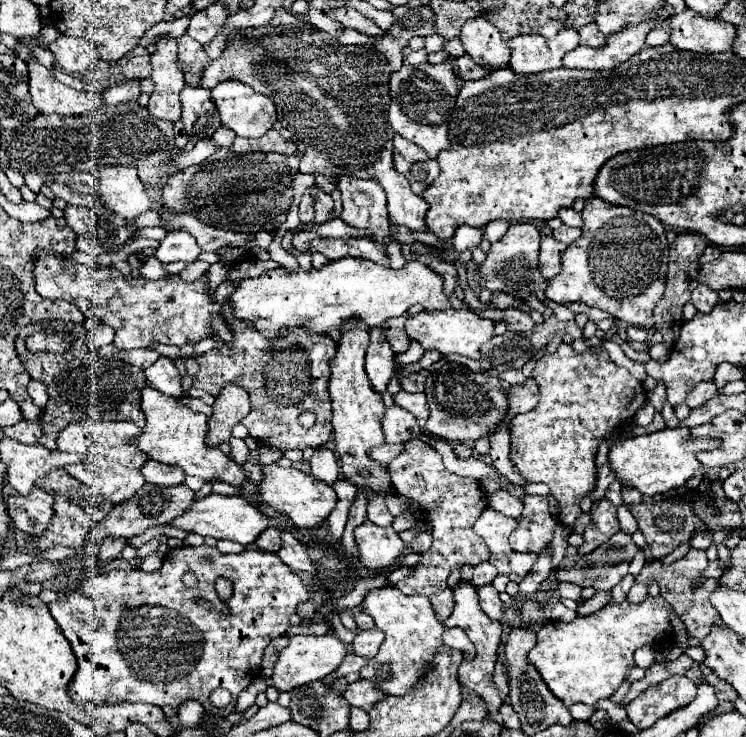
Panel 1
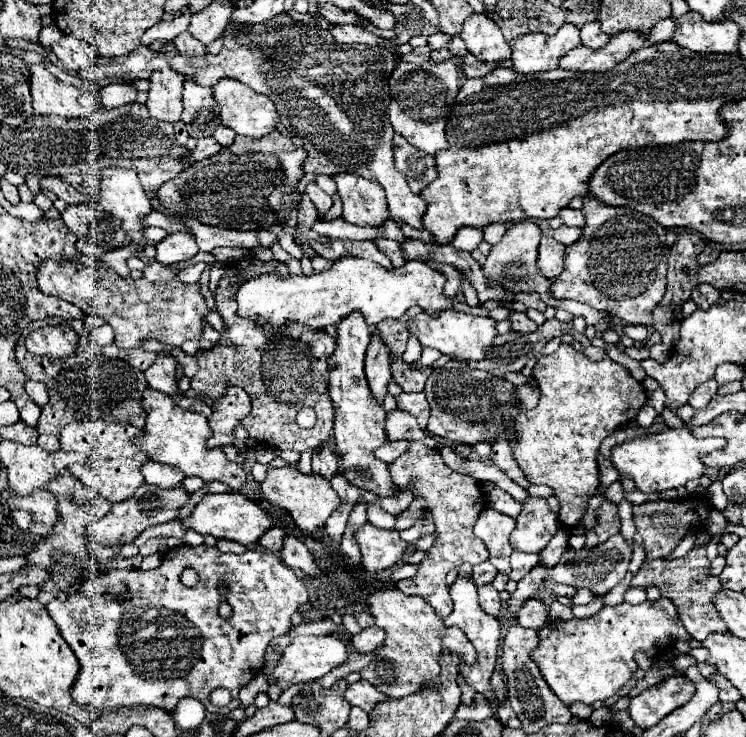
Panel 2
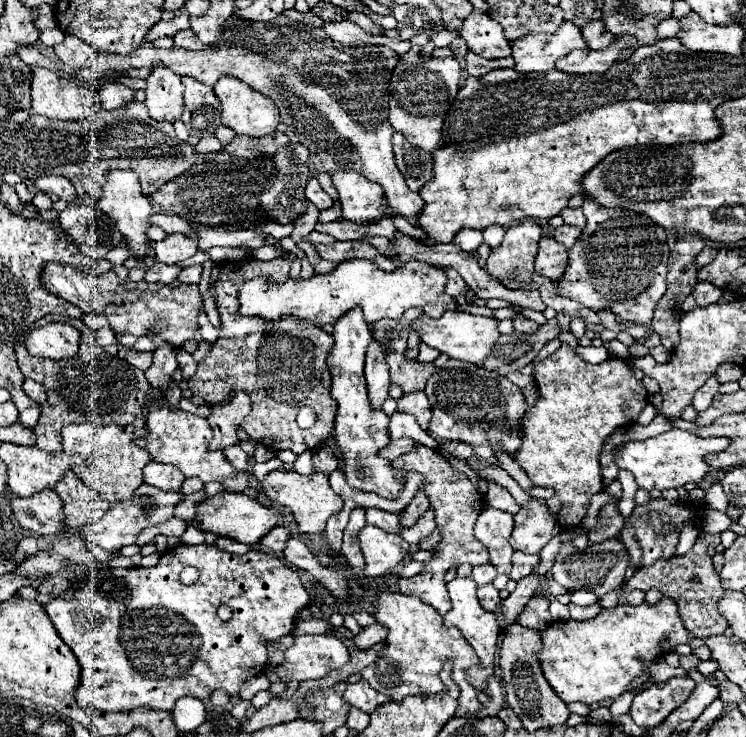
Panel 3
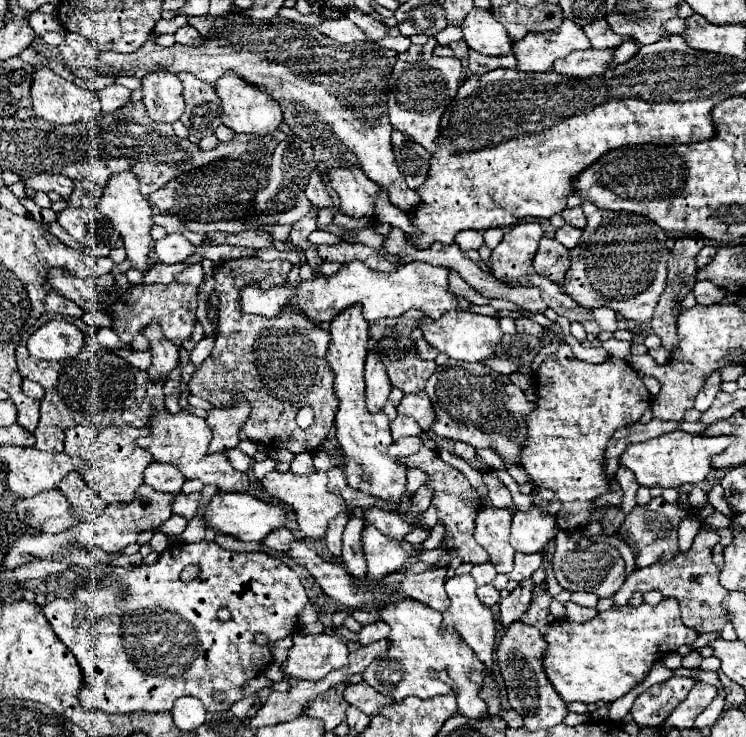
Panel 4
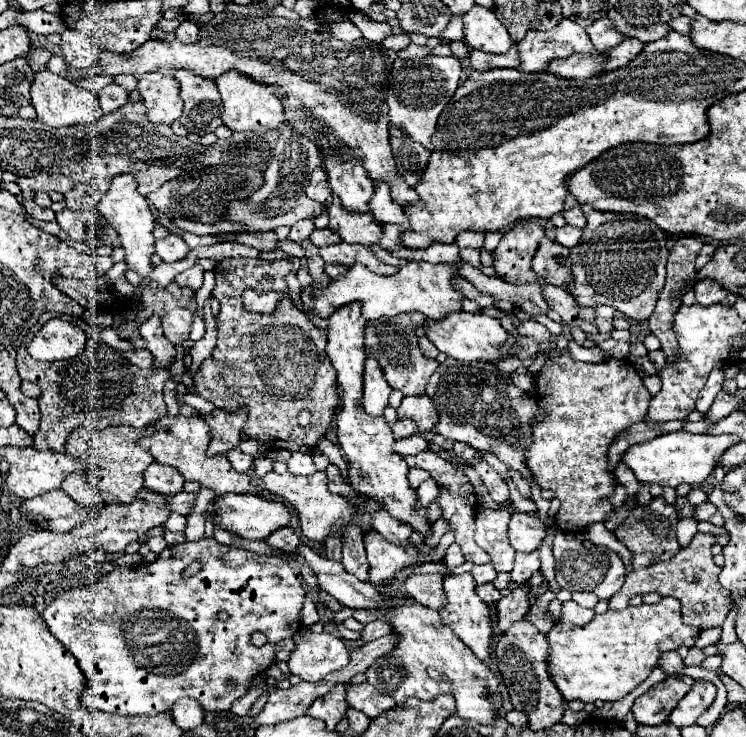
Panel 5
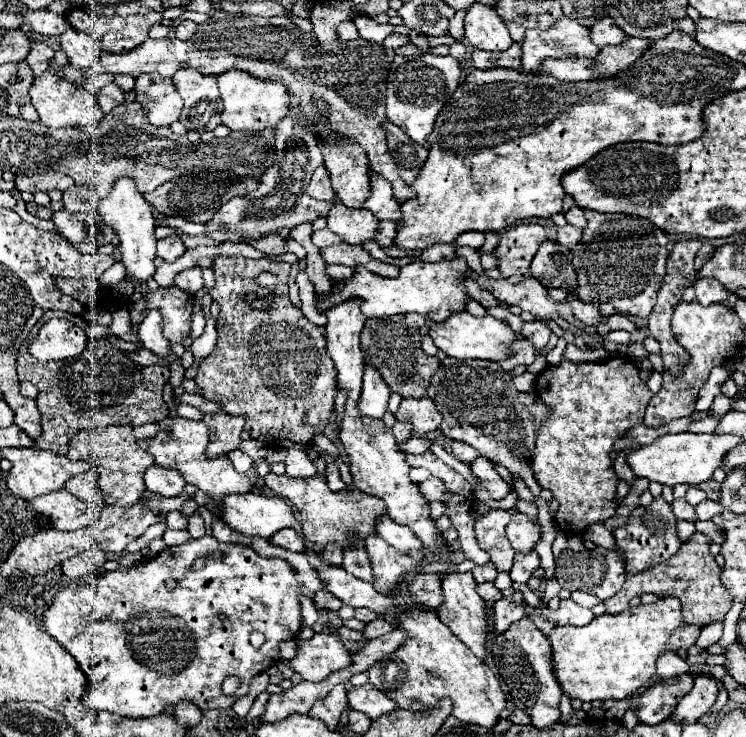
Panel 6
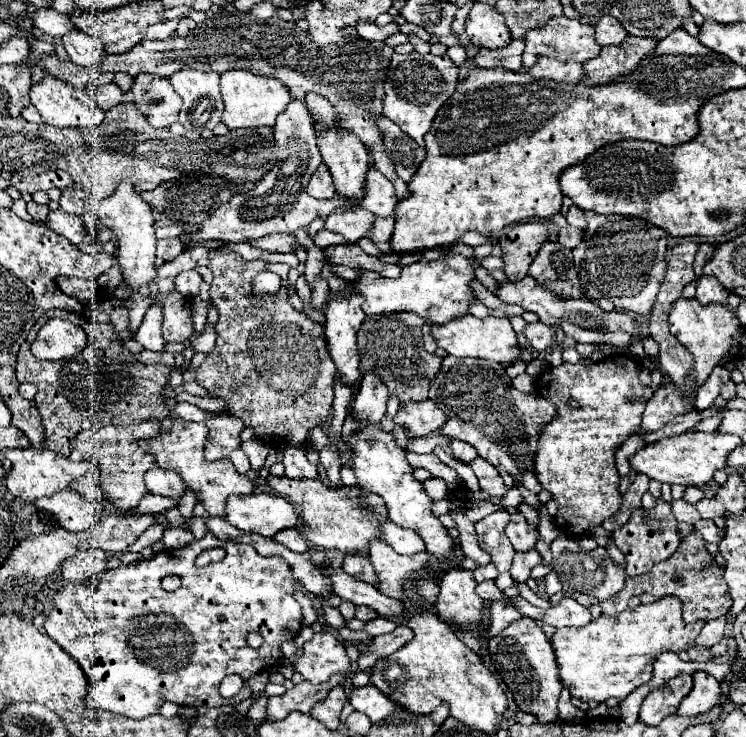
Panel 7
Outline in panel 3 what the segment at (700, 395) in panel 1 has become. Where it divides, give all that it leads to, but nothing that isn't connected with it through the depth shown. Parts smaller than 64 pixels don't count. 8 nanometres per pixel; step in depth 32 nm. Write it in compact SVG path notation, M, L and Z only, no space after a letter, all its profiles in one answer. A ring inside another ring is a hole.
M716 376L708 378L706 384L696 390L696 394L694 394L694 398L692 398L692 406L694 406L696 410L706 410L706 408L710 406L710 402L712 402L714 394L718 392L718 386L720 386L720 384L718 384Z

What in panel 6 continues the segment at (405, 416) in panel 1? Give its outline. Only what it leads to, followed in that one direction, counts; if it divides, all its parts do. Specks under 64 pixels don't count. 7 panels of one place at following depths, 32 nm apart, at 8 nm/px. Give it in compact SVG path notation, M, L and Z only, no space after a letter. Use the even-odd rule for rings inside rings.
M396 422L392 432L398 442L404 442L404 440L408 440L408 436L412 436L412 424L410 422Z

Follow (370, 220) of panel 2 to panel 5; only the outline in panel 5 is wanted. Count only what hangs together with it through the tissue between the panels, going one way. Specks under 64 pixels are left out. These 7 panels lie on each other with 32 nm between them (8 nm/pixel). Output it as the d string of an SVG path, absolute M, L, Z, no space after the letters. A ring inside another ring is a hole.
M328 156L324 170L328 174L330 188L340 196L342 208L348 212L370 212L368 202L374 194L374 182L368 178L360 160L342 160L338 156Z

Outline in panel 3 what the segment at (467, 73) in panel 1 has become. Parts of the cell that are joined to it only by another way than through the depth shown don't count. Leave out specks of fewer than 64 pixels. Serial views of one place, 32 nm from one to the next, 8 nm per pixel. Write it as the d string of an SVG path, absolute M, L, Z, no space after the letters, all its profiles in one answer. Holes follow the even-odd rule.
M474 52L466 54L466 74L468 76L480 76L480 74L488 74L494 68L514 68L514 60L508 56L504 60L486 60Z

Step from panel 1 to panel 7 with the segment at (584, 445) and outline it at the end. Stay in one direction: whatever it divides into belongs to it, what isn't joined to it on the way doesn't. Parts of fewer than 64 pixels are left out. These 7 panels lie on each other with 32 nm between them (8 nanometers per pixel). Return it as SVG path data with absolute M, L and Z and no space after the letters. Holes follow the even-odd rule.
M616 354L588 366L580 362L578 364L562 362L556 368L546 368L536 382L538 394L544 396L546 400L552 400L552 404L556 406L556 416L540 432L534 470L542 488L550 490L554 500L560 504L554 522L564 534L584 536L590 528L602 524L606 518L614 516L620 510L622 504L622 496L618 492L620 476L614 464L614 454L618 446L642 424L644 404L654 394L652 388L640 384L638 374L640 364L634 358L626 354Z

